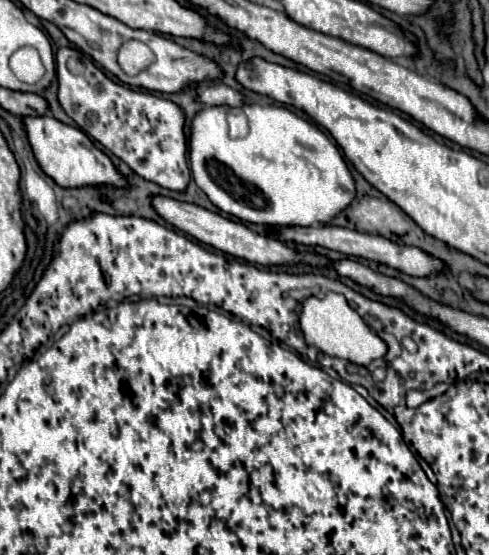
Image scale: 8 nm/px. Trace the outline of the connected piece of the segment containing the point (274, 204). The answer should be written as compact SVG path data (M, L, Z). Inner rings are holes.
M248 104L232 110L230 106L208 106L200 110L192 120L190 132L190 170L196 184L206 192L210 202L240 218L242 222L266 224L266 226L312 226L312 222L328 224L354 200L356 182L336 148L336 144L314 124L296 116L284 106L260 106ZM244 112L250 132L244 138L230 138L228 114Z

